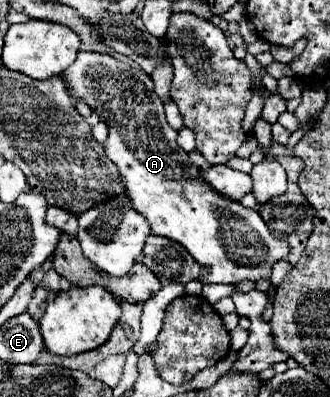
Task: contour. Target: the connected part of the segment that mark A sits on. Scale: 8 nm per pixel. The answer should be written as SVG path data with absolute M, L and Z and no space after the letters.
M81 51L75 63L69 69L65 69L63 79L69 83L71 91L81 101L85 101L97 115L101 115L107 121L109 139L105 141L105 153L119 167L119 173L127 187L127 197L131 199L135 209L147 219L151 233L173 239L179 245L183 245L191 253L191 257L201 265L199 281L203 285L233 283L245 279L257 283L259 279L271 277L271 267L289 255L289 243L273 237L269 227L255 209L247 209L237 201L229 201L217 195L217 191L209 191L209 185L201 183L199 169L193 165L185 165L191 161L189 157L181 155L183 151L175 141L177 133L165 121L163 101L157 97L153 81L145 71L129 63L117 61L109 55Z

